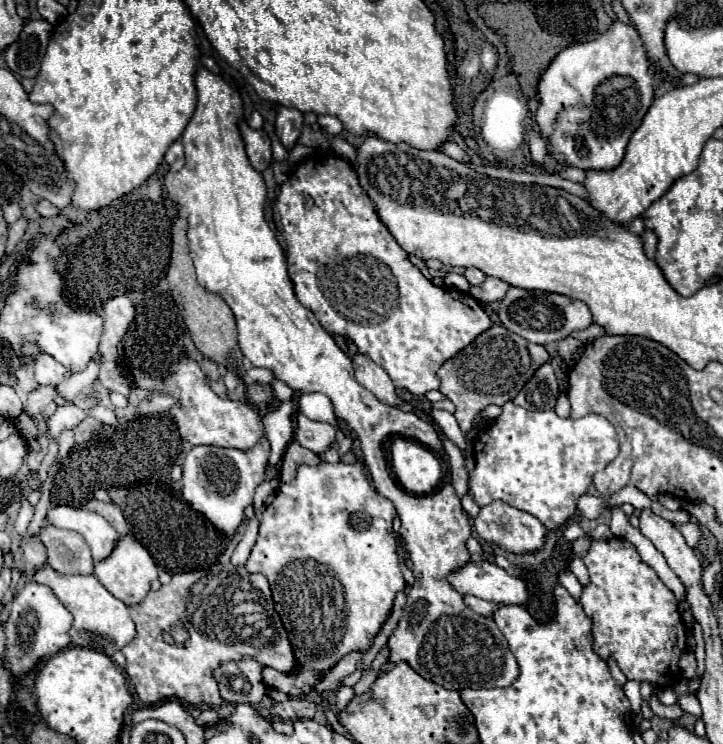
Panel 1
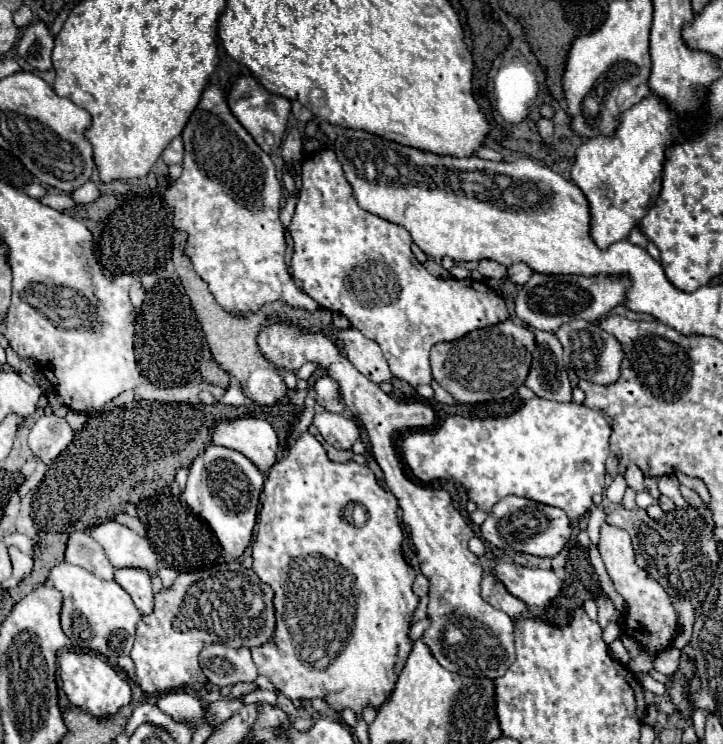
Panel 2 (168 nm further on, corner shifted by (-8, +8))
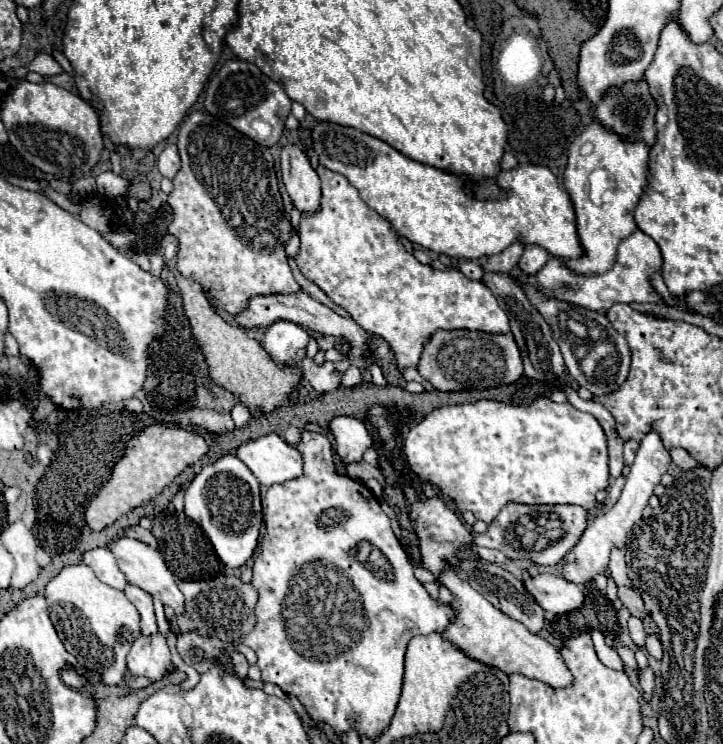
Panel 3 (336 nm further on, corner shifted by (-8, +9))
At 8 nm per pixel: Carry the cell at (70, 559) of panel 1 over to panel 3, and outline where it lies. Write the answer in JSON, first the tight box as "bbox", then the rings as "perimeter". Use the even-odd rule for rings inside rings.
{"bbox":[82,547,128,589],"perimeter":[[[98,547],[98,549],[86,551],[82,563],[88,565],[102,583],[106,583],[114,589],[124,589],[128,585],[124,573],[118,569],[118,563],[108,547]]]}

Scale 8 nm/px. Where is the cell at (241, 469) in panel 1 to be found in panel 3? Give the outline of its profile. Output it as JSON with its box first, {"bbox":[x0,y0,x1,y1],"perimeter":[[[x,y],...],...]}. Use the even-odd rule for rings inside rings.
{"bbox":[184,455,262,567],"perimeter":[[[224,455],[216,463],[206,465],[184,491],[184,513],[202,527],[226,567],[242,567],[258,545],[262,525],[260,483],[236,455]]]}

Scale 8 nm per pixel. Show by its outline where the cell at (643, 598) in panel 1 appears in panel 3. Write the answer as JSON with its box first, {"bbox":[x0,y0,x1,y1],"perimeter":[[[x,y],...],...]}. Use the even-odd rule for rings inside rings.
{"bbox":[610,549,630,585],"perimeter":[[[616,549],[612,551],[612,557],[610,557],[610,575],[612,579],[616,581],[616,585],[630,585],[630,579],[626,575],[626,561],[624,561],[624,549]]]}

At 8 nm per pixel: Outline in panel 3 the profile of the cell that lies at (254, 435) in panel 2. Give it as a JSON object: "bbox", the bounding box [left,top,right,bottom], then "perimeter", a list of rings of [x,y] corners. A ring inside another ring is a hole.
{"bbox":[236,433,302,487],"perimeter":[[[268,433],[240,445],[236,449],[236,457],[242,459],[266,487],[302,475],[302,455],[276,433]]]}

